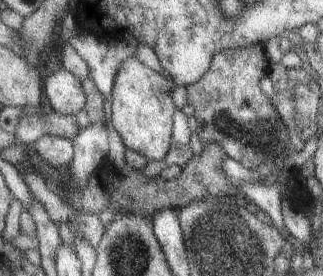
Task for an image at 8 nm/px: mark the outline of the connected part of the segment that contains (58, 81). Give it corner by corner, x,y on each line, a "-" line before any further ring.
64,67
46,75
42,88
52,111
56,113
75,115
84,107
85,92
80,81

